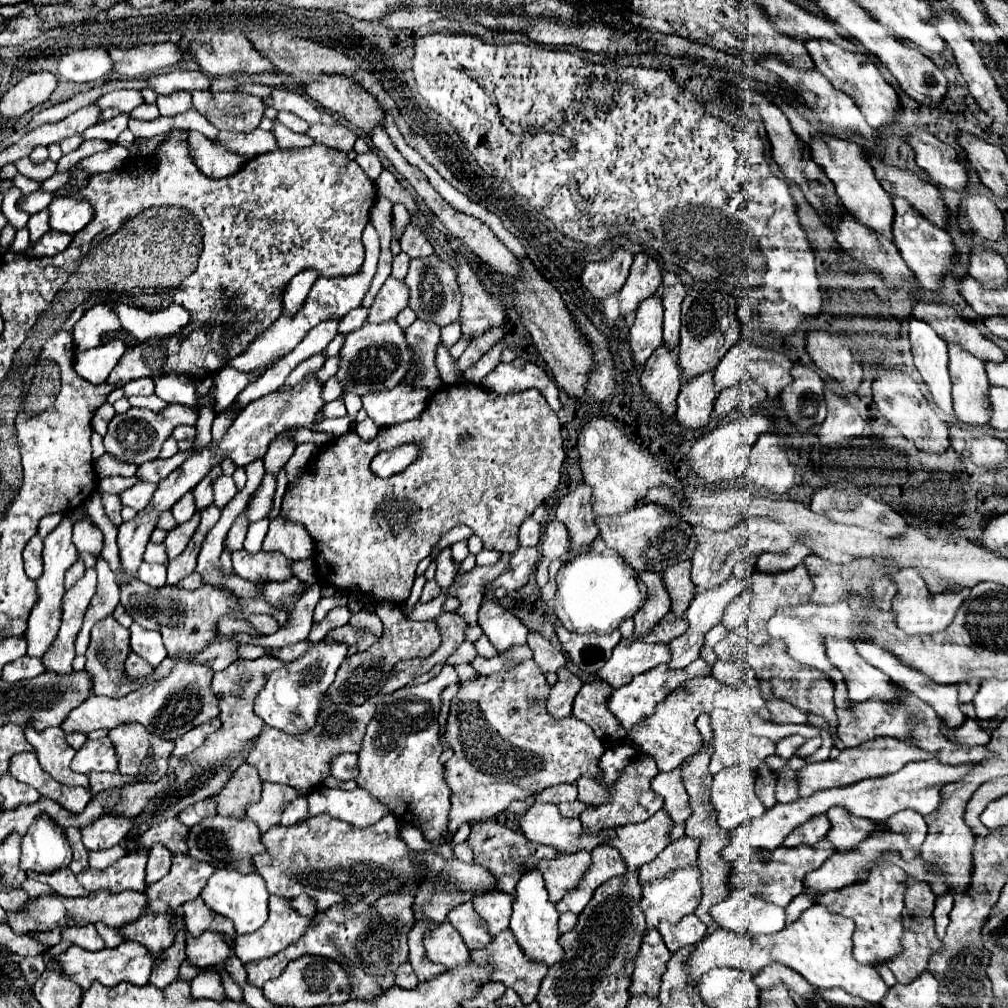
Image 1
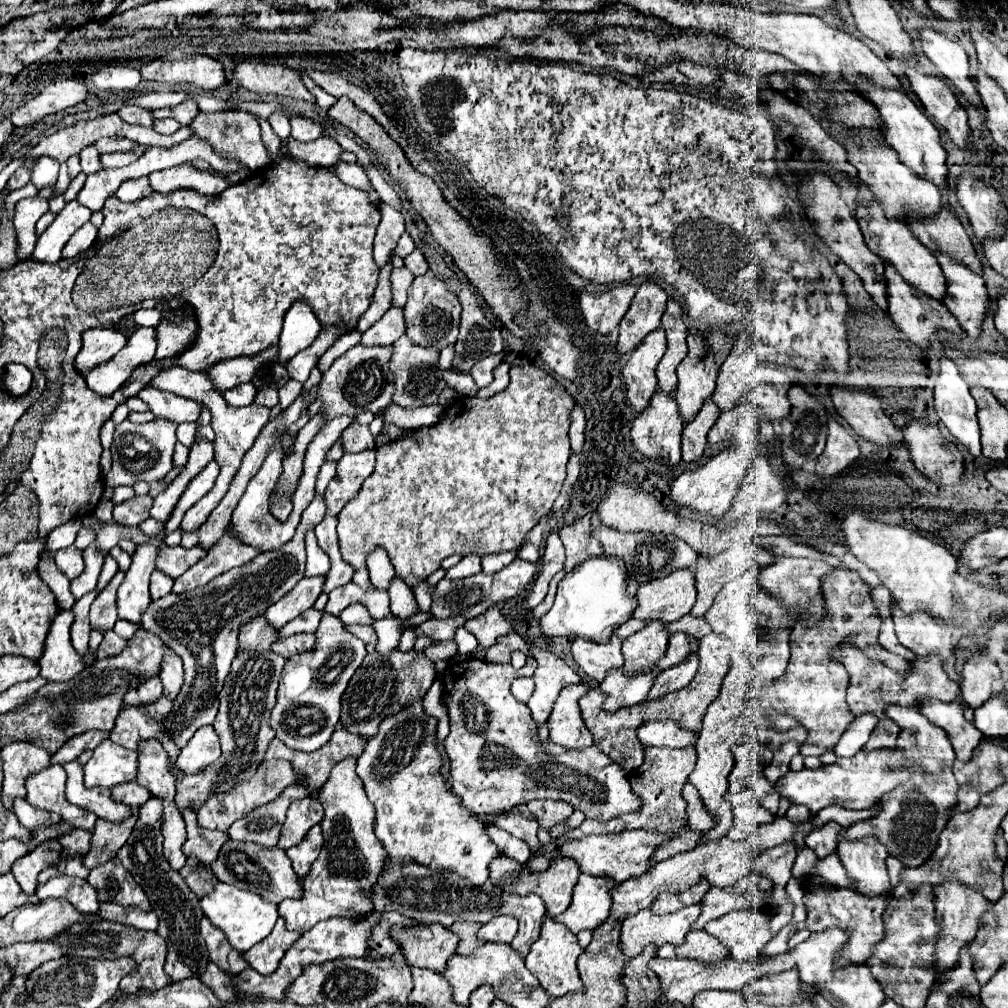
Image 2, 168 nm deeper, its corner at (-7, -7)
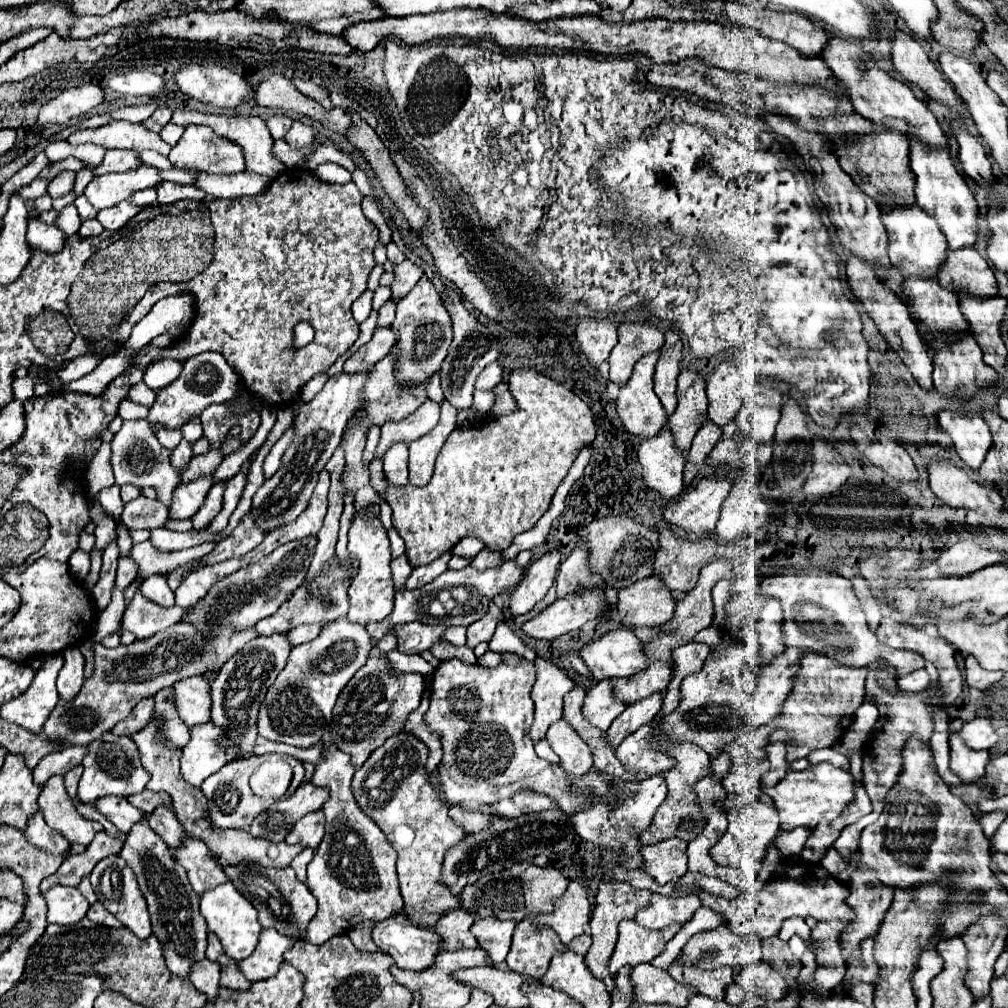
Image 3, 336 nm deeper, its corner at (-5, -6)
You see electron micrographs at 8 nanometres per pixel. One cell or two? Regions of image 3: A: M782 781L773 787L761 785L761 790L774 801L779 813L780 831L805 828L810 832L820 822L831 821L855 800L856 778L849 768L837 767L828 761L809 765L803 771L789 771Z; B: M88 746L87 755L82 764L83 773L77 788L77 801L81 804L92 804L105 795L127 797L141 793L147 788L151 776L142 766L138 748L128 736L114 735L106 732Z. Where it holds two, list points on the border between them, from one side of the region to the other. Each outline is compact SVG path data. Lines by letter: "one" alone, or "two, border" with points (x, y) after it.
A: one
B: one

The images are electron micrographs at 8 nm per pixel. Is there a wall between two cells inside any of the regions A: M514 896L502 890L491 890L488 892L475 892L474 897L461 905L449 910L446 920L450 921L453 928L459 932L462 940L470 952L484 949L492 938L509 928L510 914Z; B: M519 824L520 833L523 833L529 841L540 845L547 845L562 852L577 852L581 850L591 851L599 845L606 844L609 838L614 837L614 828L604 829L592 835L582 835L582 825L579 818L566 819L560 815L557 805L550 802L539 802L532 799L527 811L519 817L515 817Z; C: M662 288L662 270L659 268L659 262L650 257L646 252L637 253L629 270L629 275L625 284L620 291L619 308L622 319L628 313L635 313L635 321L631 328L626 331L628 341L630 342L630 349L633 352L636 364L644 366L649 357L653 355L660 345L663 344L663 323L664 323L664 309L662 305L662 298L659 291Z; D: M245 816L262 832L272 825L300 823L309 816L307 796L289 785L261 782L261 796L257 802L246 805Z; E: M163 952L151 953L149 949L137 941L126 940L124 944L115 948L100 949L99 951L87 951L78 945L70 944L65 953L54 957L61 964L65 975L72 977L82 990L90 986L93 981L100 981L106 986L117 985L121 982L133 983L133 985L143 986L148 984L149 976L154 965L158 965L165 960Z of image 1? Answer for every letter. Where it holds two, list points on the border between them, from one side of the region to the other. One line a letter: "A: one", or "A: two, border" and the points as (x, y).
A: two, border (471, 900), (472, 905), (492, 937)
B: one
C: two, border (658, 293), (651, 294), (645, 298), (636, 307), (634, 312)
D: two, border (300, 794), (295, 796), (281, 810), (280, 823)
E: one

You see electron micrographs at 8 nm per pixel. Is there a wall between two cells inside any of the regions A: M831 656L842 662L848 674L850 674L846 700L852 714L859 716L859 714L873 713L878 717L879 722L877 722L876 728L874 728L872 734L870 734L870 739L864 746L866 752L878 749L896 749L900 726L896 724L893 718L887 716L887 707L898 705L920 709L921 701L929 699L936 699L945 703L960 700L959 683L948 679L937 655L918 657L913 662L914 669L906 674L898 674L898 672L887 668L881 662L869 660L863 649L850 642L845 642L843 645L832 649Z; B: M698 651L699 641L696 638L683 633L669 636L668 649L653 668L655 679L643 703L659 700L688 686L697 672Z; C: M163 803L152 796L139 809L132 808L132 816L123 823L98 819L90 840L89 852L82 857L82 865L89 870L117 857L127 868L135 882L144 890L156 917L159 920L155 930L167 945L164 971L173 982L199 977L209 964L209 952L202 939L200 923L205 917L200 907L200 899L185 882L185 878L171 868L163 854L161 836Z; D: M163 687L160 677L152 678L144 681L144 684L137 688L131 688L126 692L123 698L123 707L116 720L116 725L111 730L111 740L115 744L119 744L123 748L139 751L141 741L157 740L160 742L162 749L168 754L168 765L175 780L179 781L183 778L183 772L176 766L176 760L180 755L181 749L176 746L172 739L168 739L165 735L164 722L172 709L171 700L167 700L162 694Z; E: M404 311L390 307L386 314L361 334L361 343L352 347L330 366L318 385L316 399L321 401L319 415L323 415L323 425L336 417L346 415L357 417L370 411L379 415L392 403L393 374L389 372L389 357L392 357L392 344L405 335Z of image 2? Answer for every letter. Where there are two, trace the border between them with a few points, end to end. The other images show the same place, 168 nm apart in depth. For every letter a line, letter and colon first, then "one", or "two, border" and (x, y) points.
A: one
B: two, border (696, 653), (693, 652), (681, 663), (663, 669), (655, 675)
C: two, border (138, 809), (131, 834), (117, 850), (117, 856)
D: two, border (162, 696), (154, 703), (123, 707)
E: two, border (360, 343), (365, 346), (390, 347)

